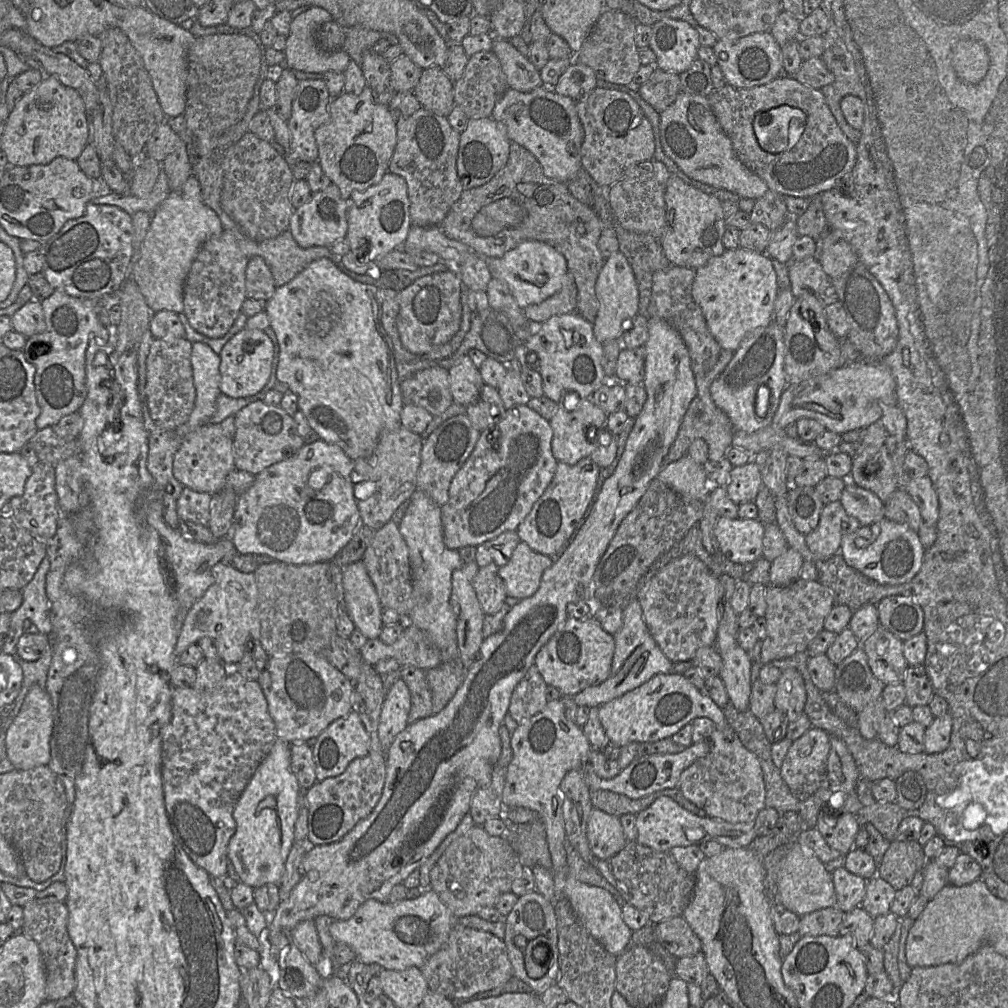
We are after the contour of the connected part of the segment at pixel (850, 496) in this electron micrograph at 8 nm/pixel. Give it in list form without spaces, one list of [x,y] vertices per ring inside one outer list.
[[[850,480],[846,481],[840,501],[847,514],[856,518],[861,526],[870,526],[885,518],[884,502]]]

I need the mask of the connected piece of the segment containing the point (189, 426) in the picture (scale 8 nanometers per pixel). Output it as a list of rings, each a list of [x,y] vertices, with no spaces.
[[[202,342],[192,343],[191,364],[196,400],[188,421],[175,430],[181,438],[207,424],[214,415],[221,393],[220,362],[220,354],[216,354],[210,346]]]

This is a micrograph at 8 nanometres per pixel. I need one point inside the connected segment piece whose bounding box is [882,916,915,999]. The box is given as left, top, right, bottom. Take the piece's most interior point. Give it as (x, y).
(894, 952)

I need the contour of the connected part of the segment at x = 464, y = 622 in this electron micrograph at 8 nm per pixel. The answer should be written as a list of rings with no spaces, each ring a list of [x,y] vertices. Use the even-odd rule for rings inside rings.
[[[474,560],[452,573],[452,593],[450,603],[456,618],[457,642],[460,659],[470,668],[479,655],[484,641],[484,612],[473,587],[473,579],[479,570]]]

